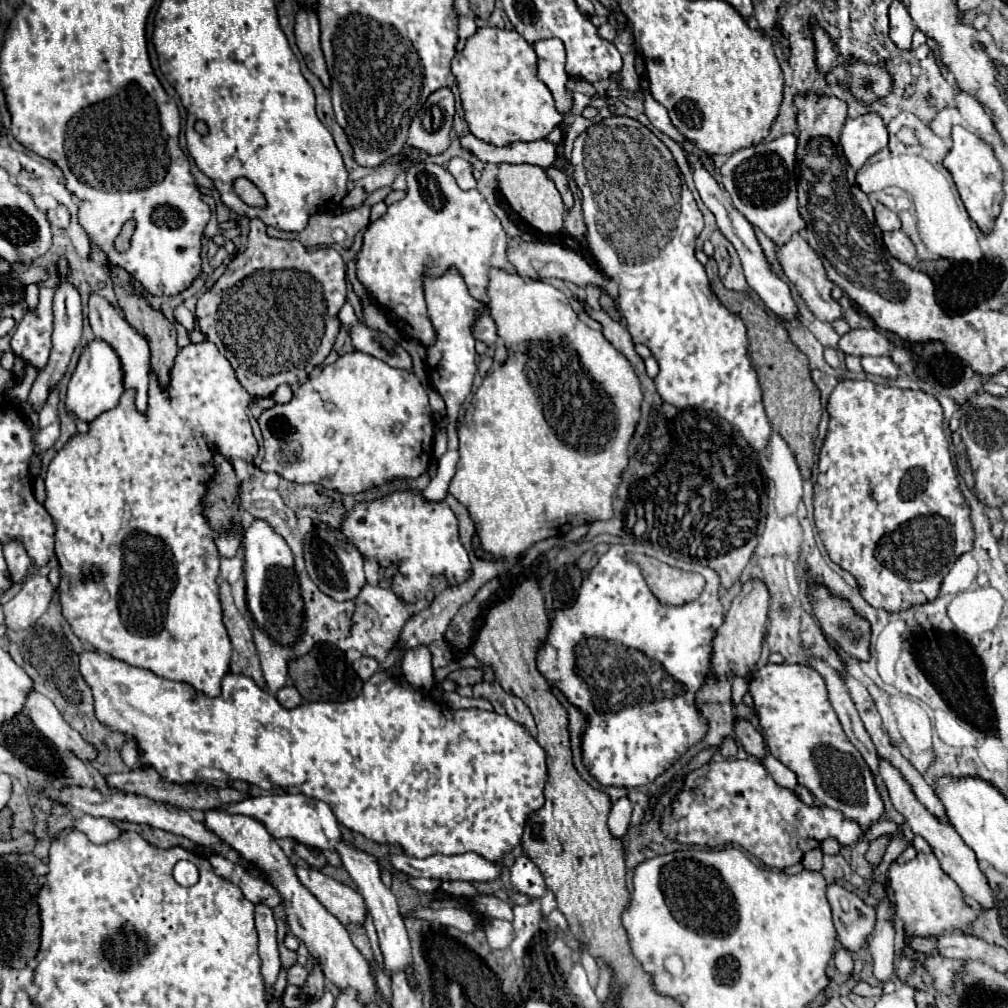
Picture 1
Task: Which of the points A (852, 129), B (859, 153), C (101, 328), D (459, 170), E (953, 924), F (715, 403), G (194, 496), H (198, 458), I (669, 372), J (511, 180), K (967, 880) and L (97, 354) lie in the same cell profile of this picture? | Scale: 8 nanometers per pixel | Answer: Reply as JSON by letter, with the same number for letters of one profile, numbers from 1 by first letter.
{"A":1,"B":1,"C":2,"D":3,"E":4,"F":5,"G":6,"H":6,"I":5,"J":7,"K":8,"L":9}

